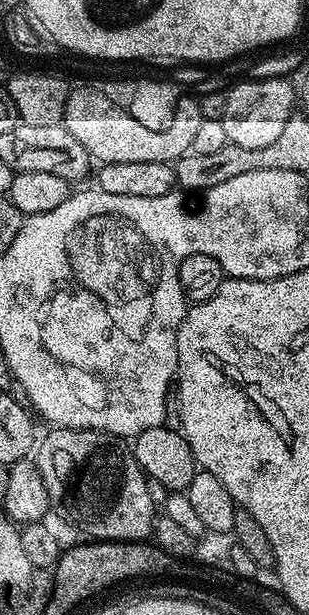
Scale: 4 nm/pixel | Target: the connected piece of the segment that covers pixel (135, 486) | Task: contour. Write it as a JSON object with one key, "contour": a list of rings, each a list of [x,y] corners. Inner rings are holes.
{"contour":[[[55,427],[37,443],[37,462],[39,472],[49,493],[53,515],[80,527],[84,536],[95,541],[114,541],[116,539],[138,539],[147,541],[152,538],[157,518],[157,507],[149,497],[148,478],[137,465],[134,455],[126,446],[122,447],[116,436],[106,431],[78,431],[72,427]]]}

